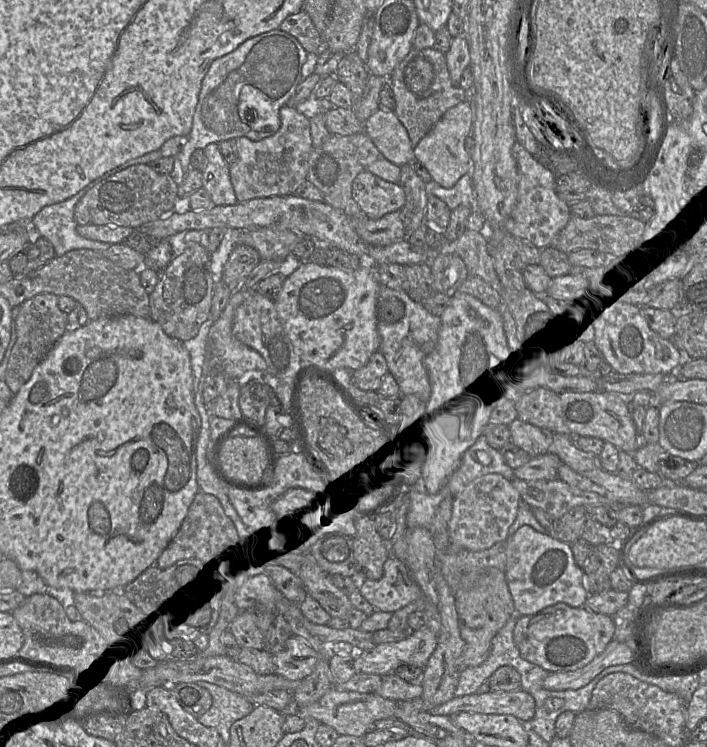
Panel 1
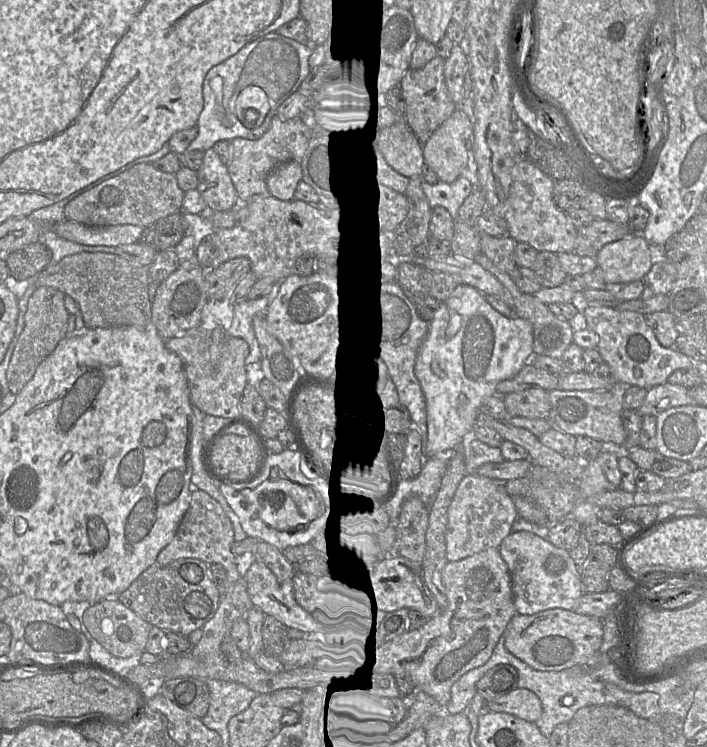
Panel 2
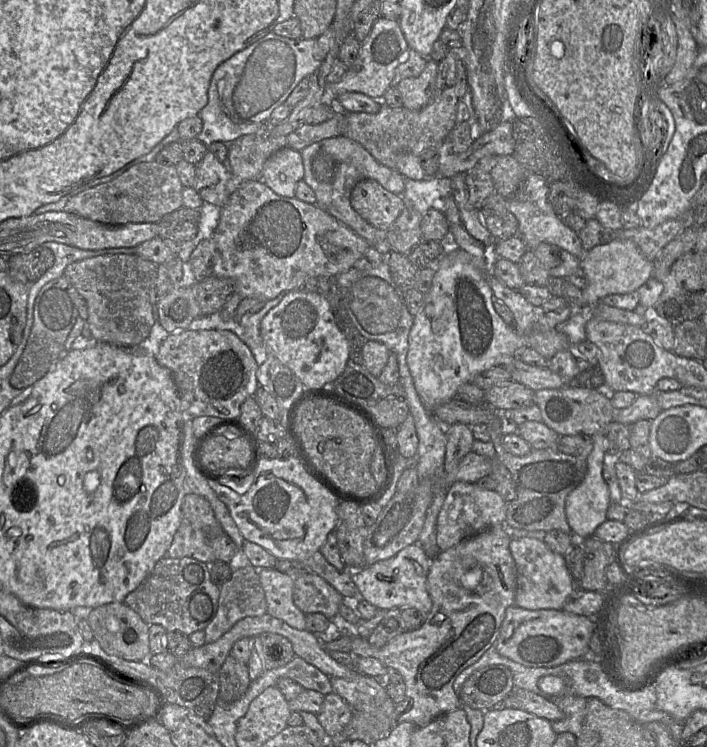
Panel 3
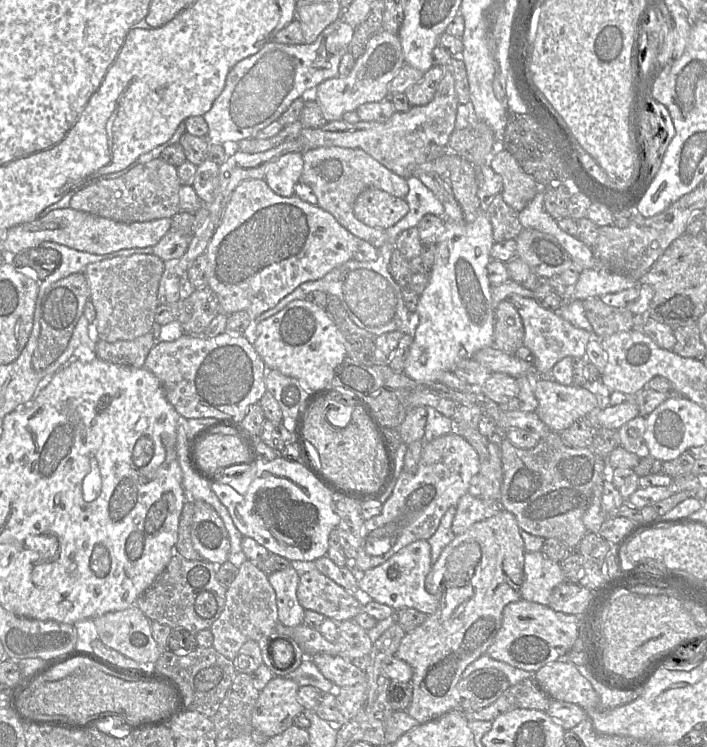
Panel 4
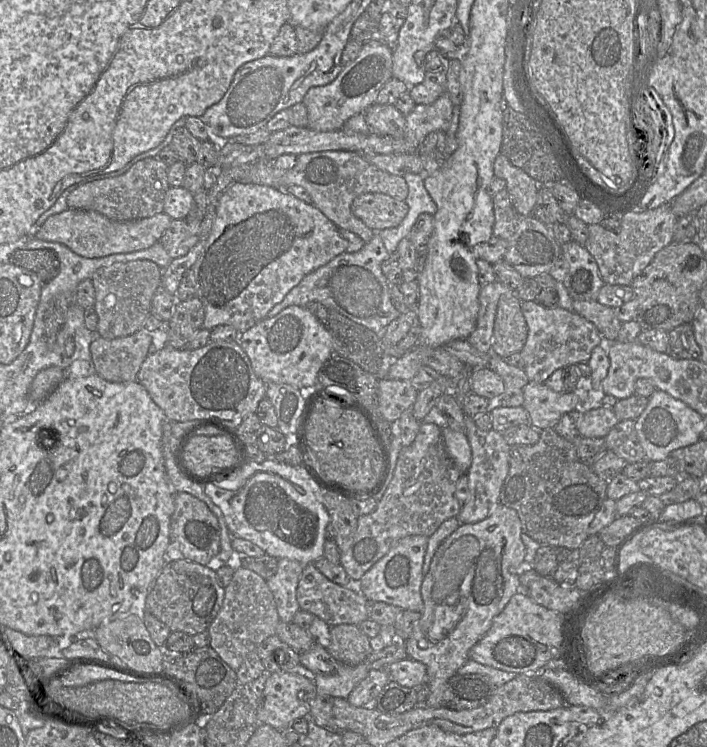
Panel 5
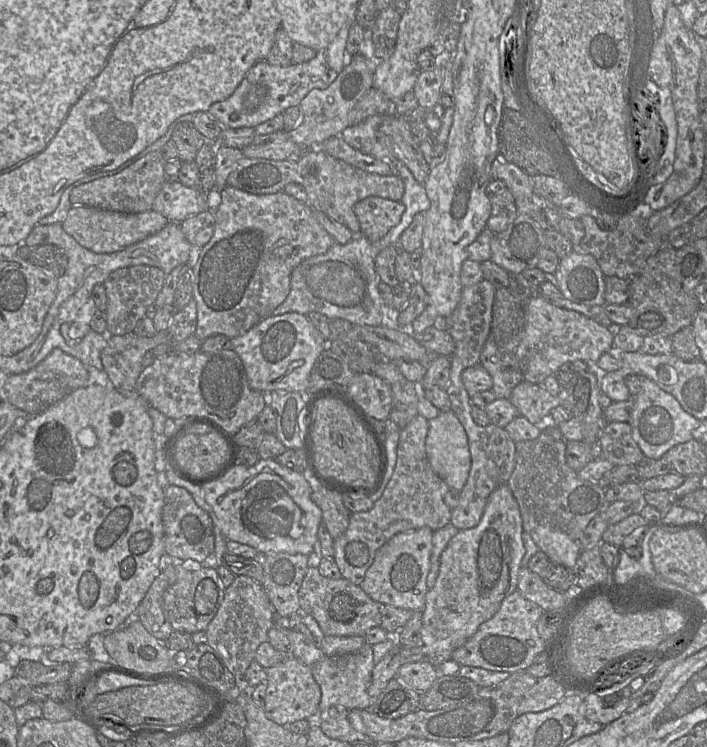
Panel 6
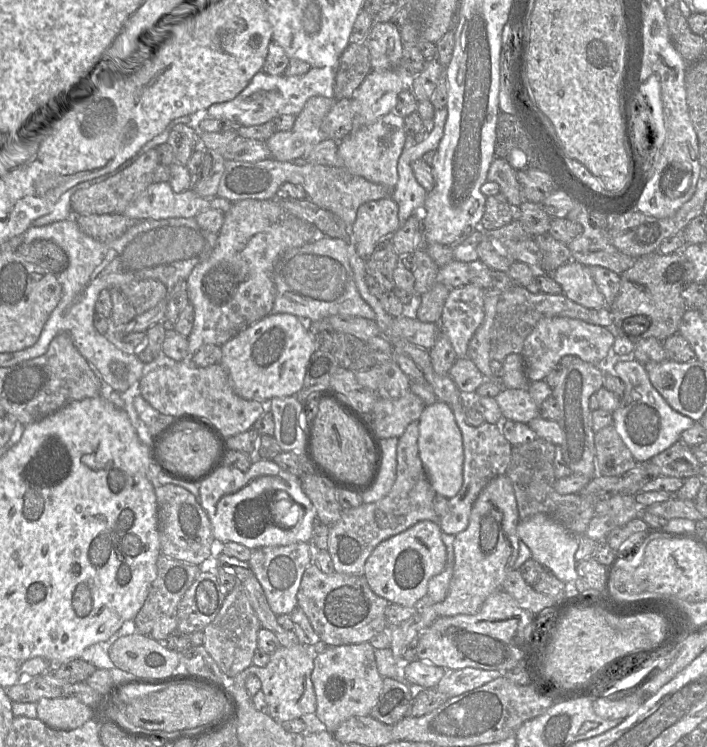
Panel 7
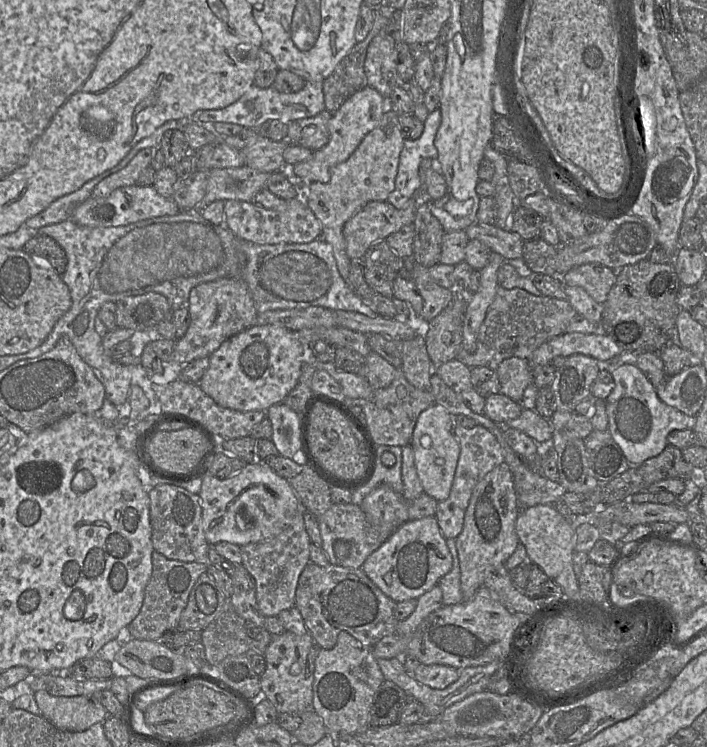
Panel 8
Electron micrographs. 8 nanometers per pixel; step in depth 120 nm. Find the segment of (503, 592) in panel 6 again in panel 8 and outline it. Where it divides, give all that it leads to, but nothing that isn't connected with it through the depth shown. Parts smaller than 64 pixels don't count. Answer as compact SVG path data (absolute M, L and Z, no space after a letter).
M506 464L486 474L474 487L464 516L462 532L455 539L460 563L460 586L463 600L470 600L483 586L486 576L515 551L519 543L515 531L518 502L513 475Z

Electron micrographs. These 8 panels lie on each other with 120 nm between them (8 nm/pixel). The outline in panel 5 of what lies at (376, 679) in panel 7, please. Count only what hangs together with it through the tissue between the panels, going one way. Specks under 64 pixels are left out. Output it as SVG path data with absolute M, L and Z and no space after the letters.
M363 663L358 665L339 664L334 673L312 675L312 680L316 685L317 695L347 700L351 691L367 677L369 671Z

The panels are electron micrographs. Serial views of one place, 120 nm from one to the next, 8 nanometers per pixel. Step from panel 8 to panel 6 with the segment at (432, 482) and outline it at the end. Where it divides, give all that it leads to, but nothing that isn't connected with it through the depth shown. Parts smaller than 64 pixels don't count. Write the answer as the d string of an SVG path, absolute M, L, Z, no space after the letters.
M452 411L440 412L436 418L430 419L428 422L429 430L426 437L425 449L431 468L442 480L446 482L450 489L461 491L467 481L471 467L470 452L466 432Z

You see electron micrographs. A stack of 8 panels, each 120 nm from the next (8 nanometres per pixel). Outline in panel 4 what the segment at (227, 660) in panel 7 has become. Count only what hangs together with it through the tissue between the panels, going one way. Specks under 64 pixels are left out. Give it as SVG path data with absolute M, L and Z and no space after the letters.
M248 559L238 568L235 579L226 589L225 597L224 608L209 629L213 635L212 647L232 661L245 642L258 642L275 630L279 623L278 608L276 593L268 575Z

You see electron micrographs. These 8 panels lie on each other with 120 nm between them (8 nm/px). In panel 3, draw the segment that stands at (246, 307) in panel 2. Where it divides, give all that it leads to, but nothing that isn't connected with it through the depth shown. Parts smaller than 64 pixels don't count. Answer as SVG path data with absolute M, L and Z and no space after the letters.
M282 291L276 298L267 301L261 310L240 320L237 336L249 347L258 365L264 363L268 356L260 333L260 323L264 316L277 306L288 292L290 291Z

